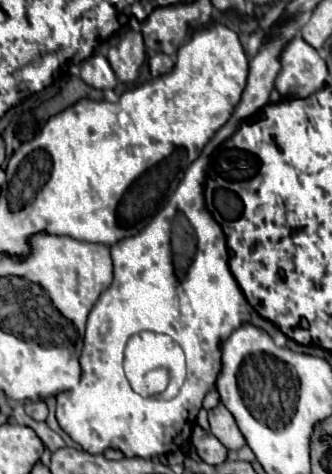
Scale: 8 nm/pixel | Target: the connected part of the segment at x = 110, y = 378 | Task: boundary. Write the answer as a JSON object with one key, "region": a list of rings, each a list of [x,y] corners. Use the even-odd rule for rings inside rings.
{"region":[[[284,20],[282,24],[272,28],[272,36],[276,36],[276,40],[272,40],[272,44],[264,44],[260,48],[258,56],[250,60],[246,88],[244,88],[242,98],[240,98],[238,106],[234,108],[230,120],[214,134],[214,138],[206,144],[202,154],[190,164],[188,172],[184,174],[184,180],[180,182],[176,192],[170,196],[164,210],[158,212],[152,218],[152,222],[148,224],[148,228],[144,228],[144,232],[140,232],[140,236],[132,236],[128,240],[120,240],[120,244],[110,246],[110,254],[112,254],[112,262],[114,262],[114,282],[110,284],[110,288],[106,292],[102,292],[102,296],[98,298],[98,302],[94,304],[94,308],[88,316],[84,346],[82,346],[82,352],[80,352],[82,380],[80,380],[76,390],[68,390],[68,392],[58,396],[58,408],[56,408],[56,418],[58,418],[60,428],[74,442],[78,442],[86,452],[100,452],[102,454],[106,448],[116,448],[116,450],[122,450],[126,456],[156,458],[156,456],[162,456],[162,454],[176,452],[184,444],[188,444],[192,428],[196,424],[196,414],[202,408],[202,400],[204,400],[206,392],[210,388],[214,388],[216,372],[220,372],[220,348],[218,348],[218,344],[224,342],[240,324],[250,322],[250,304],[244,298],[244,294],[240,292],[240,286],[236,284],[236,280],[234,280],[230,268],[228,268],[228,246],[226,246],[224,232],[222,232],[220,224],[216,224],[216,220],[212,216],[208,216],[210,212],[208,212],[206,202],[204,202],[204,184],[206,184],[210,154],[224,140],[228,140],[240,128],[240,124],[244,120],[248,120],[252,114],[256,114],[260,108],[264,108],[268,104],[268,98],[270,98],[270,92],[272,92],[272,80],[276,78],[276,72],[280,72],[280,60],[278,60],[280,58],[280,48],[284,48],[284,44],[294,36],[294,32],[296,32],[296,20]],[[178,212],[188,218],[192,228],[196,228],[196,258],[188,266],[188,272],[186,272],[184,278],[176,276],[174,254],[172,254],[172,246],[170,246],[170,230],[172,230],[172,222],[174,222]],[[142,330],[164,332],[164,334],[172,336],[182,346],[182,350],[186,354],[188,376],[186,376],[186,382],[182,384],[178,396],[172,398],[172,400],[160,400],[159,398],[159,395],[168,385],[168,373],[150,373],[147,375],[150,379],[147,381],[150,398],[142,398],[140,394],[136,394],[130,388],[130,384],[124,376],[124,368],[122,368],[124,346],[126,346],[130,336],[134,336]]]}

